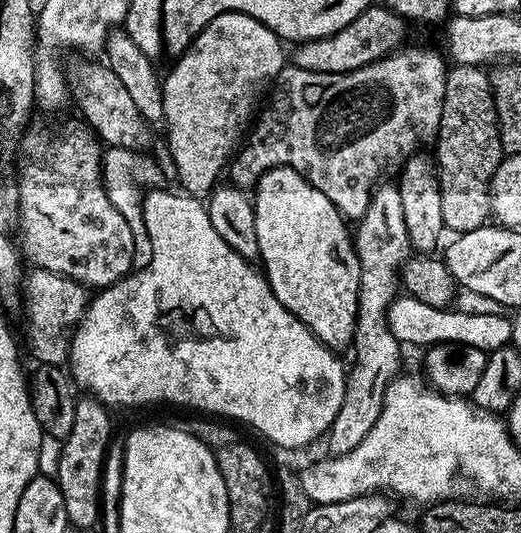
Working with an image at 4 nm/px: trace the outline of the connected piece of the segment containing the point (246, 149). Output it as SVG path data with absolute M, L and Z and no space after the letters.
M403 47L389 53L383 61L368 63L347 73L317 73L283 67L269 94L270 106L257 114L248 140L229 162L229 180L239 187L250 187L266 170L287 165L301 173L312 187L324 191L342 212L343 218L361 219L379 180L377 177L382 173L382 161L386 165L393 161L405 162L415 152L417 141L426 141L429 137L431 140L438 132L448 72L447 58L439 53L434 49Z

